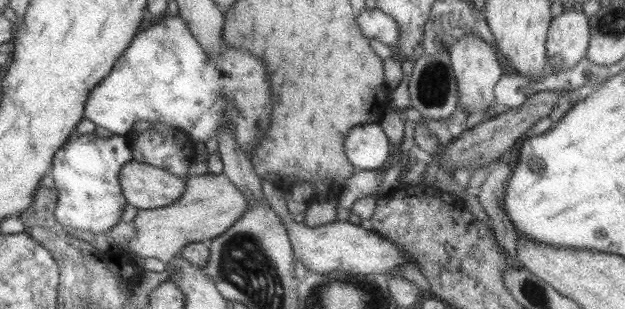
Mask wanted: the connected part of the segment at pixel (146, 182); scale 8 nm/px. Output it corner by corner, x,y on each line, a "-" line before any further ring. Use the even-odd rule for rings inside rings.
133,159
121,165
118,182
126,203
139,210
155,209
182,195
184,178

